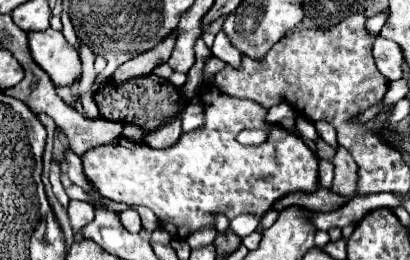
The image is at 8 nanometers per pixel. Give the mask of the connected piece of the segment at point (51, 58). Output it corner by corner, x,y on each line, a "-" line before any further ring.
52,28
28,32
28,48
34,62
52,78
56,86
70,86
80,78
78,52
66,42
64,34

